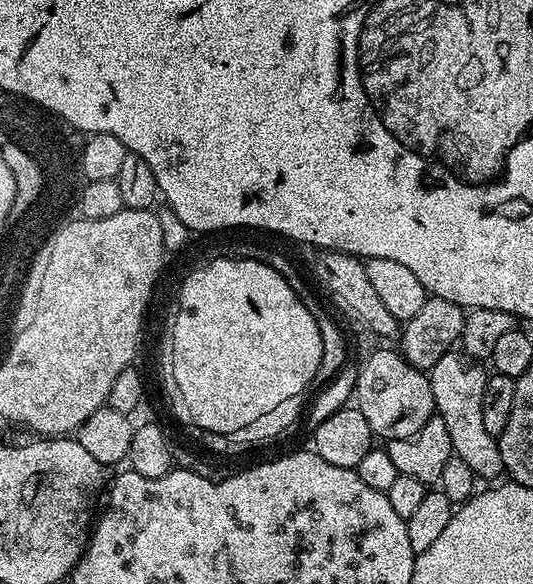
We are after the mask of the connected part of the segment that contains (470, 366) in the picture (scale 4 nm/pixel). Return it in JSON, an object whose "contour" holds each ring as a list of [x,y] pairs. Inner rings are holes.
{"contour":[[[452,350],[437,358],[435,365],[429,369],[429,379],[435,399],[435,415],[440,416],[449,429],[453,455],[461,458],[461,462],[465,462],[465,466],[469,466],[469,470],[473,470],[480,481],[491,482],[502,477],[504,471],[499,441],[496,436],[489,434],[489,430],[485,430],[481,415],[481,398],[485,398],[488,373],[479,368],[482,367],[470,356],[462,351]]]}

